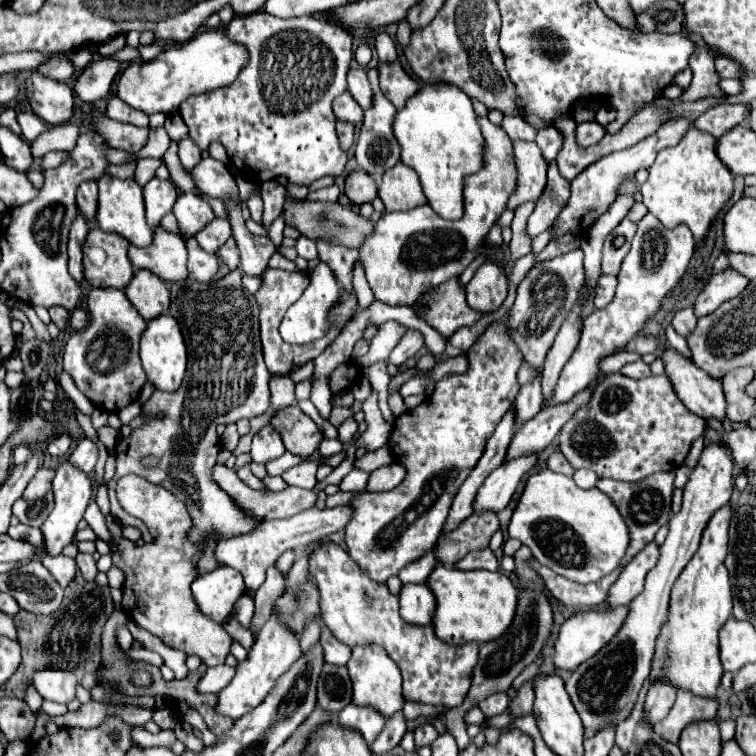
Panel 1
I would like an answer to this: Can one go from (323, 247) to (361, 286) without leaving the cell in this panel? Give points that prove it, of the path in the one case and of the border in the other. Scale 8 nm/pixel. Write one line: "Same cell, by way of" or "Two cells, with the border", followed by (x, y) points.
Two cells, with the border (353, 291), (352, 270), (354, 269), (354, 264), (359, 259)

